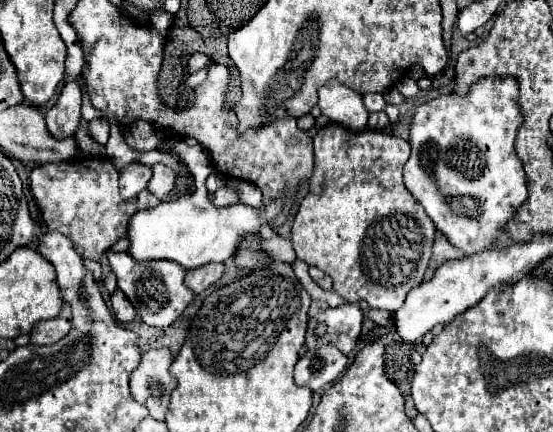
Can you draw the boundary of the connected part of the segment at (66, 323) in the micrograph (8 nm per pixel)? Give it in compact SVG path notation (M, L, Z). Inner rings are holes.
M63 305L59 317L41 321L31 331L31 343L35 345L51 345L57 343L61 337L65 337L71 329L71 307Z

